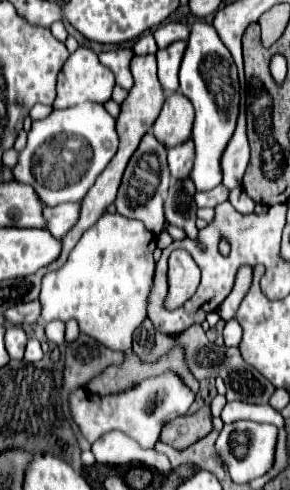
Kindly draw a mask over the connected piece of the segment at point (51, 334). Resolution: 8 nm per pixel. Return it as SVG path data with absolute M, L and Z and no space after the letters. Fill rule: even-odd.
M49 321L45 325L45 331L47 331L47 339L53 341L55 345L65 343L65 323L63 321Z

